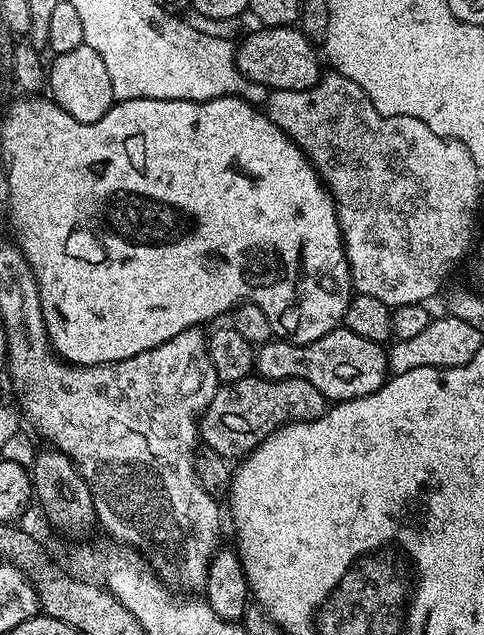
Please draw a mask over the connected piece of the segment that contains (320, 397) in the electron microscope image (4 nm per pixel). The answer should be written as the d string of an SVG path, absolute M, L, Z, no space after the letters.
M253 374L233 384L221 383L210 406L200 418L200 439L203 447L236 462L247 457L249 452L253 452L279 428L297 424L299 420L313 420L323 416L325 411L326 401L322 390L310 386L308 380L267 380Z

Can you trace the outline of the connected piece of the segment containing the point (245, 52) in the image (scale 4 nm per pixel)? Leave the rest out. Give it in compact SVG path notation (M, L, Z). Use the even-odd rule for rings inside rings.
M260 26L255 30L257 32L250 33L244 41L239 41L236 49L236 61L247 80L253 80L277 92L306 90L320 81L321 53L317 45L312 44L299 27L266 28Z

